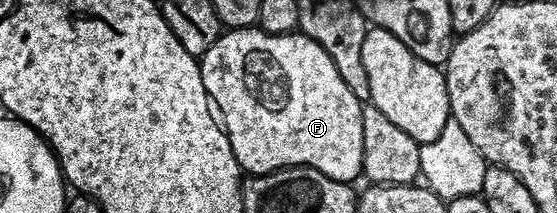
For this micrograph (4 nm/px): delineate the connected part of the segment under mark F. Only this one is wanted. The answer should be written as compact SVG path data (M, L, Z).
M258 27L250 29L228 28L226 31L220 32L213 47L209 47L209 51L205 51L205 55L199 61L199 70L201 71L201 79L205 83L207 96L210 97L212 106L217 110L218 120L222 124L223 131L233 147L233 155L244 174L272 173L278 169L292 169L295 165L308 165L311 169L321 171L321 175L329 175L329 179L348 183L354 182L354 177L358 178L362 174L363 128L361 127L361 115L363 114L363 105L357 99L357 95L353 95L353 91L349 91L345 79L341 79L341 75L337 75L337 66L333 63L333 59L329 59L325 47L321 47L313 39L309 39L302 31L275 36Z

